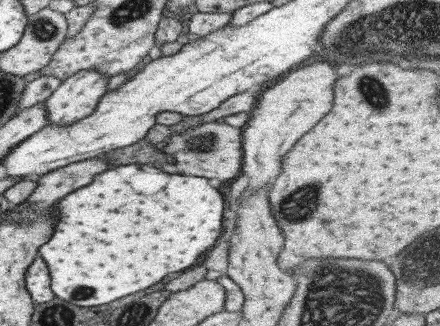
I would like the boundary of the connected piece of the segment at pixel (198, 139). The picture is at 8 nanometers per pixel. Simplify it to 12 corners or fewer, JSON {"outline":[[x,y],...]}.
{"outline":[[212,121],[170,136],[160,170],[230,180],[241,127]]}

